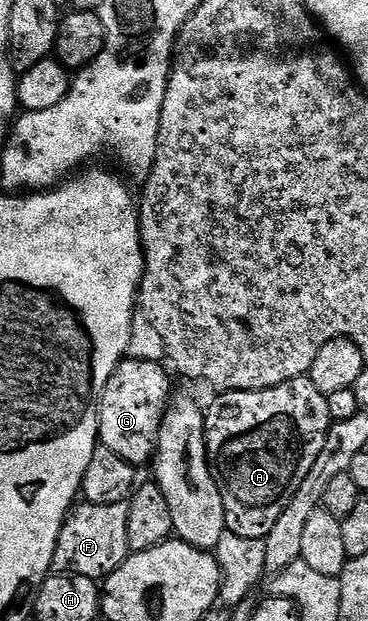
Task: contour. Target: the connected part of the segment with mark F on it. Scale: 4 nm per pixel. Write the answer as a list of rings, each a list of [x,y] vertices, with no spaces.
[[[127,500],[112,504],[88,504],[79,502],[67,513],[67,521],[61,526],[61,534],[57,538],[57,550],[53,554],[52,569],[56,573],[68,576],[84,576],[99,582],[117,571],[127,561],[131,552],[129,546],[129,503]]]

